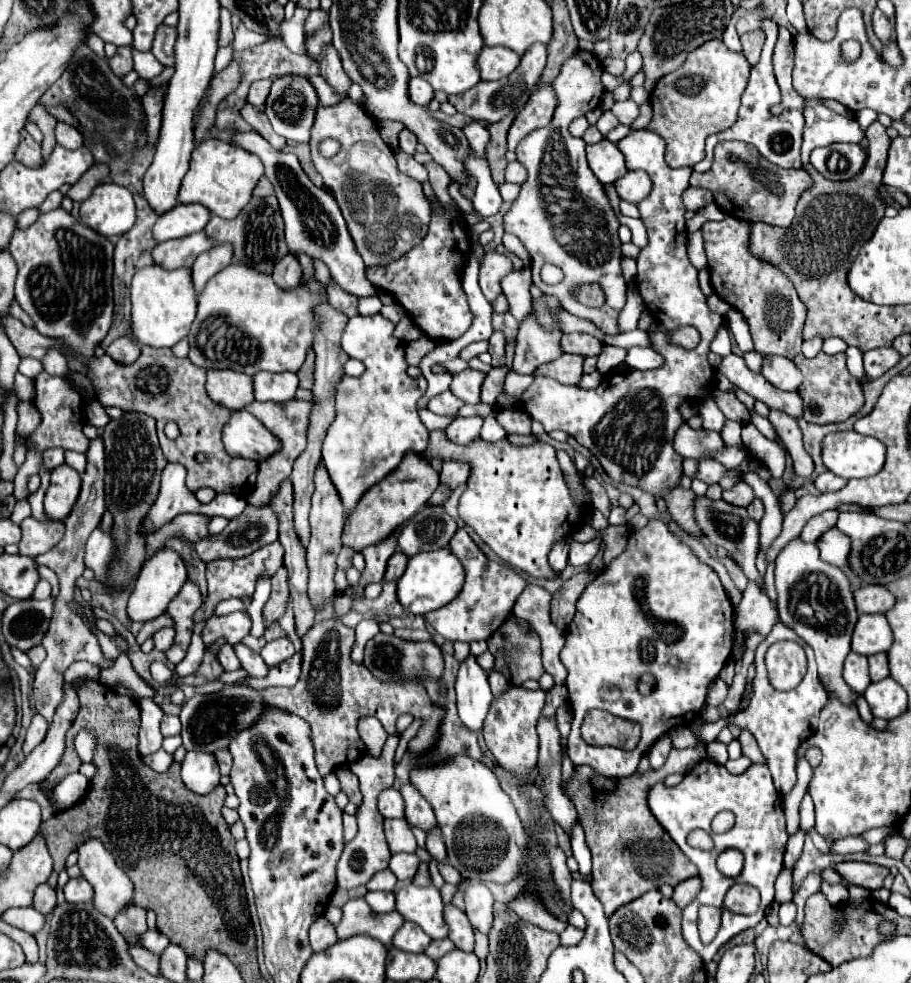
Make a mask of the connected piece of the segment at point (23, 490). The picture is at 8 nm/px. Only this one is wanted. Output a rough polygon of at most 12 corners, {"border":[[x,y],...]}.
{"border":[[63,377],[35,379],[43,417],[15,475],[17,499],[39,475],[45,449],[85,453],[81,397]]}

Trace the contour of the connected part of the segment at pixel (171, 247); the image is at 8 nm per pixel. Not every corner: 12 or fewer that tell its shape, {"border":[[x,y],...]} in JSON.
{"border":[[205,233],[157,243],[153,261],[165,269],[191,267],[211,249]]}

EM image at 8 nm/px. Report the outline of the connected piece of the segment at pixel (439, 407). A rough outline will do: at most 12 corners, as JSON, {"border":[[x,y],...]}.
{"border":[[451,391],[433,397],[427,409],[437,415],[457,415],[463,401]]}

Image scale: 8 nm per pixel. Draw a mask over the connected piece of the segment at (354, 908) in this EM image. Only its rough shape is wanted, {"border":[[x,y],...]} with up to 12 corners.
{"border":[[365,899],[343,905],[337,937],[369,935],[385,947],[403,925],[397,911],[375,913]]}

